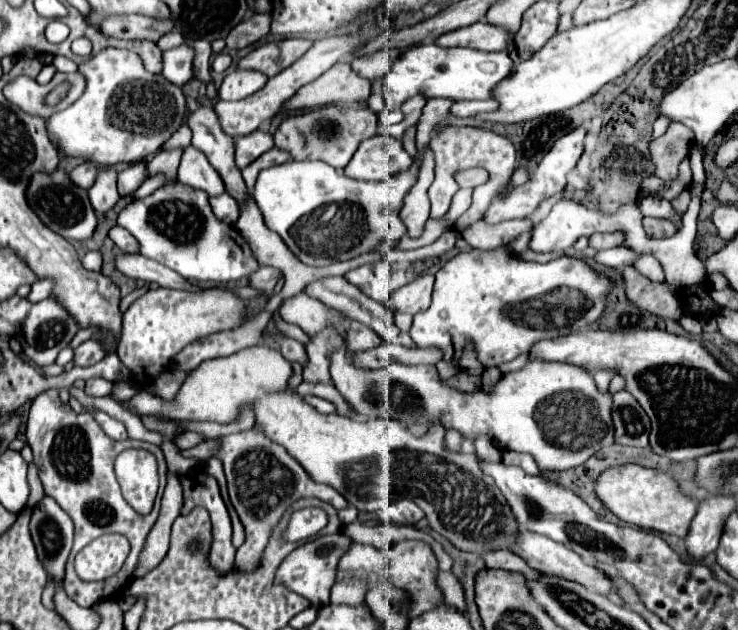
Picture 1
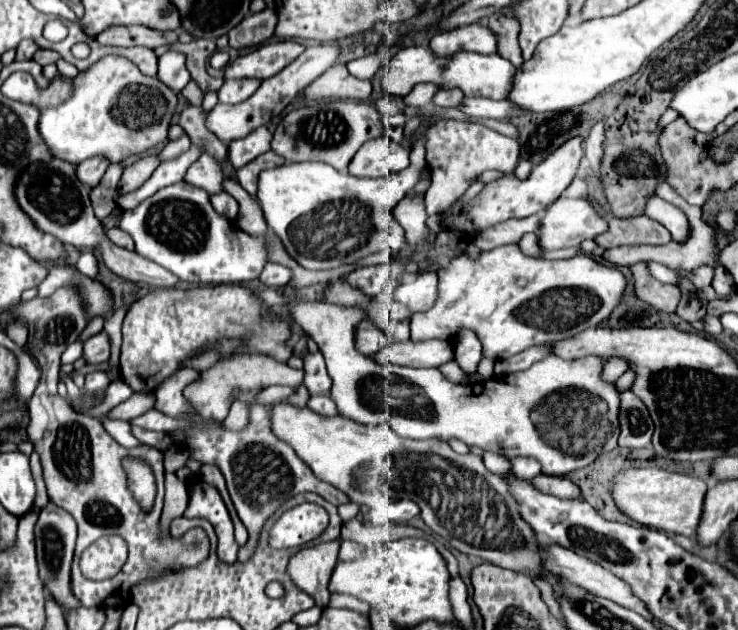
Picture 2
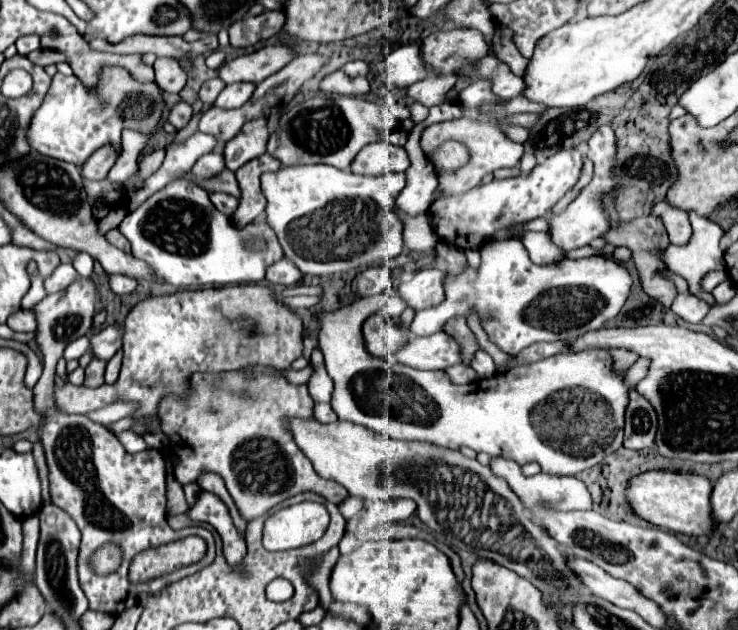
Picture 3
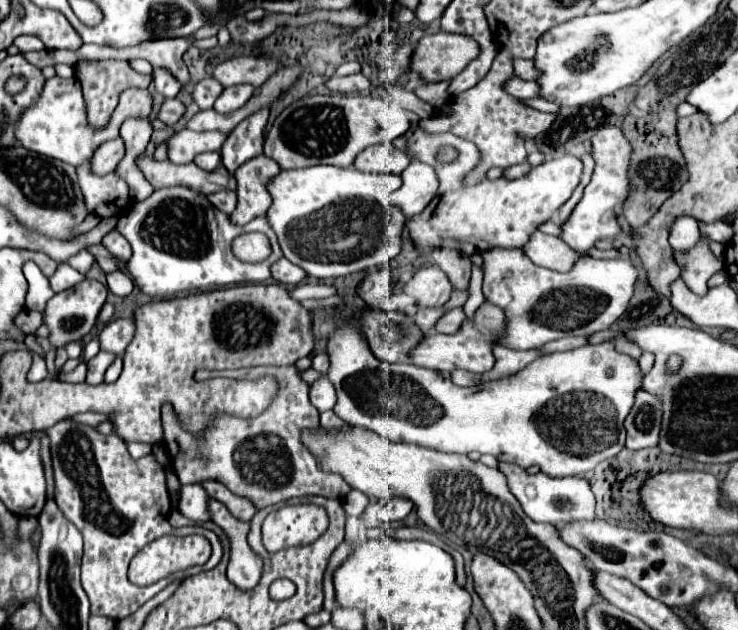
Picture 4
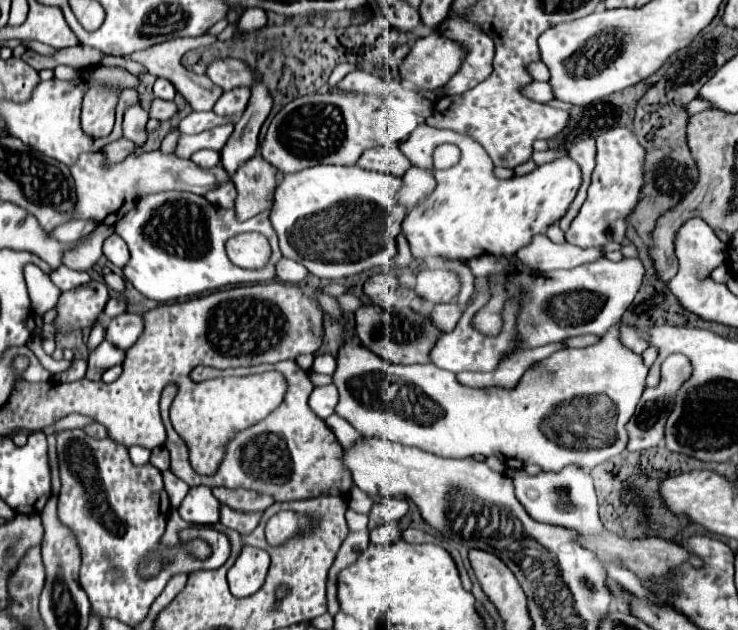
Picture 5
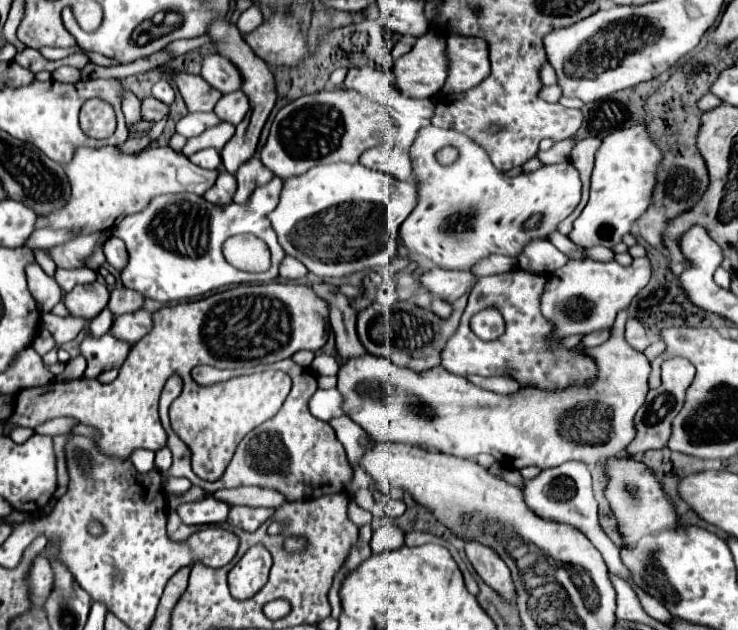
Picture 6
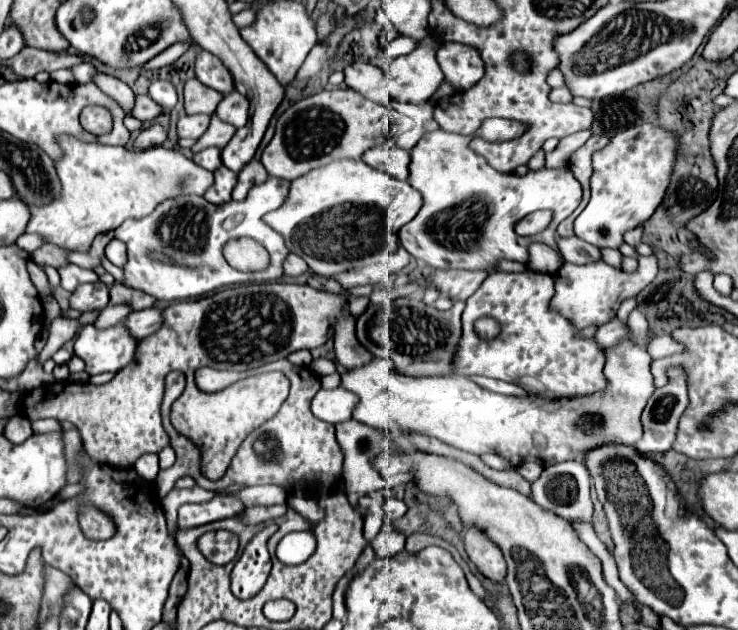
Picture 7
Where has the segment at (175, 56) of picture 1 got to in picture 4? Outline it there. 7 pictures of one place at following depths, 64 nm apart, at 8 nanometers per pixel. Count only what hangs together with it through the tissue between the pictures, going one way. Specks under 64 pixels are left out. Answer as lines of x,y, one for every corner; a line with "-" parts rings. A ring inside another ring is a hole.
160,68
154,70
154,86
156,86
156,92
164,94
166,98
176,98
176,94
182,88
180,82
176,82
176,78
172,78
172,74
168,74
166,70
160,70

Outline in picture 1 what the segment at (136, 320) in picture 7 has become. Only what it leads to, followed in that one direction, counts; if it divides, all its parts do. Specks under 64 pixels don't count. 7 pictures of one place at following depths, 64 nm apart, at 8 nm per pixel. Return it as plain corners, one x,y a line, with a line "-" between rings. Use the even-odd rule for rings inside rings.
90,338
90,340
86,340
84,344
80,344
80,346
74,350
72,364
74,364
74,366
92,366
92,364
100,362
104,356
106,356
104,346
102,346
96,338

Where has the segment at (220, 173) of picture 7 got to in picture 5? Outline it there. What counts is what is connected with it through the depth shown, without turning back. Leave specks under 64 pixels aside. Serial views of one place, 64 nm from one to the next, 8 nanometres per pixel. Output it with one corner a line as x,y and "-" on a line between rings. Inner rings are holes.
232,182
220,184
216,190
210,190
210,192
206,194
206,200
212,202
214,206
220,206
220,208
234,208
236,188
234,188

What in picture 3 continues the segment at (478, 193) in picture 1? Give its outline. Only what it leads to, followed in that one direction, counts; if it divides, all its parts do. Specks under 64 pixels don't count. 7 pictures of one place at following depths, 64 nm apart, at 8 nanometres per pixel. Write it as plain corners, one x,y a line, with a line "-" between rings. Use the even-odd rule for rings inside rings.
476,82
476,84
472,84
472,86
468,86
468,88
464,88
464,90
460,92
460,108
462,108
462,112
464,112
464,118
460,118
460,120
450,120
450,122
438,122
438,124
432,124
432,126
428,126
428,128
424,130
420,144
422,144
422,150
424,150
424,154
426,154
428,158
430,158
444,142
448,142
448,140
458,140
458,142
462,142
462,144
468,148
468,152
470,152
468,162
466,162
460,170
456,170
456,172
440,172
440,174
438,174
438,186
436,186
436,190
434,190
432,202
436,202
438,198
444,198
444,196
468,192
470,188
478,186
478,182
482,180
482,176
486,176
488,172
492,172
492,170
496,170
496,168
514,168
514,166
518,166
518,162
520,162
520,158
522,158
522,154
524,154
522,144
508,140
508,138
498,130
498,126
494,126
494,124
498,124
498,122
496,122
494,118
484,116
484,114
478,110
478,106
484,104
484,102
500,102
500,100
492,94
488,82

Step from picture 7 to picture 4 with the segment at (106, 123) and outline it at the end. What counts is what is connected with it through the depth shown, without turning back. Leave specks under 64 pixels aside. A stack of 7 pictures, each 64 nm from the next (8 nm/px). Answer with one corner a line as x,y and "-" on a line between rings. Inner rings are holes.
78,60
76,66
74,66
74,72
76,72
76,78
82,82
82,90
84,90
84,98
86,98
86,104
88,104
88,120
94,128
102,128
112,110
116,108
116,102
118,102
118,94
128,88
128,86
138,86
138,88
148,88
150,82
152,82
152,76
150,74
140,74
136,72
130,62
124,62
124,60

